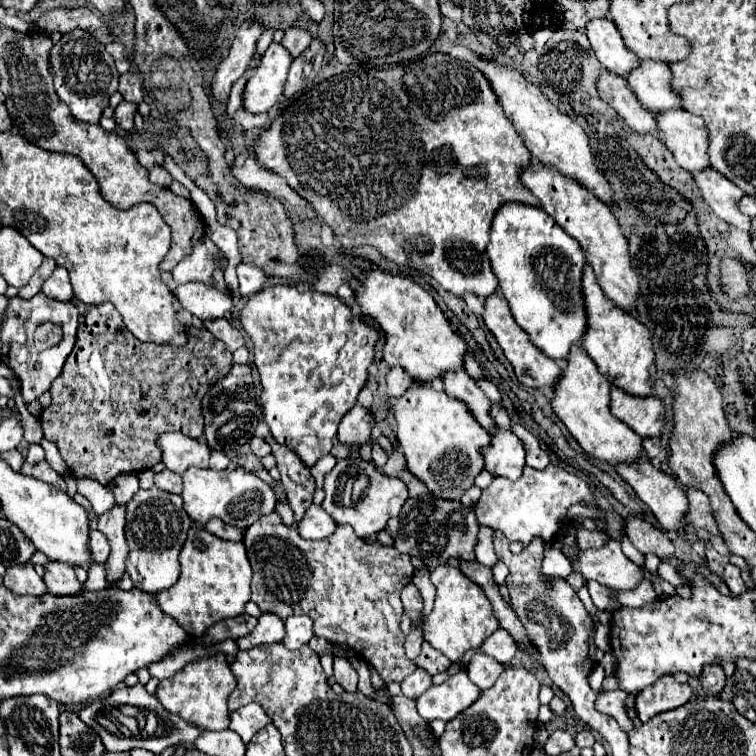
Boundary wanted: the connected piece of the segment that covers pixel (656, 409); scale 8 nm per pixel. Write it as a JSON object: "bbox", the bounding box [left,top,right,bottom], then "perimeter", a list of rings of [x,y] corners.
{"bbox":[612,386,664,436],"perimeter":[[[612,386],[612,414],[628,424],[636,434],[644,436],[660,436],[664,428],[664,406],[658,398],[626,398],[626,394],[618,394]]]}

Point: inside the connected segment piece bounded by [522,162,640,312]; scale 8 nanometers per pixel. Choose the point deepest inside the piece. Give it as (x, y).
(585, 218)

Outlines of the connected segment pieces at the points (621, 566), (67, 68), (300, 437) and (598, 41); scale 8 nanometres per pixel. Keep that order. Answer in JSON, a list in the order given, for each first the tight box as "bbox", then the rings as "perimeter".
[{"bbox":[572,540,644,592],"perimeter":[[[610,540],[600,550],[580,552],[580,558],[572,568],[586,580],[596,580],[618,592],[634,590],[644,580],[644,568],[622,552],[618,540]]]},{"bbox":[50,30,118,124],"perimeter":[[[72,30],[70,34],[62,34],[60,42],[50,50],[50,72],[54,78],[56,94],[62,102],[68,104],[74,118],[84,122],[98,124],[102,110],[108,106],[110,96],[118,90],[118,70],[114,66],[114,58],[106,52],[106,48],[90,36],[86,30]]]},{"bbox":[240,284,378,468],"perimeter":[[[282,284],[264,288],[250,296],[240,312],[240,322],[254,342],[254,362],[264,386],[264,420],[268,422],[274,440],[296,452],[306,468],[312,468],[320,456],[332,450],[342,416],[356,404],[356,398],[366,384],[368,366],[374,362],[378,330],[360,316],[354,316],[350,306],[338,296],[316,290],[302,292],[296,286]]]},{"bbox":[588,18,640,76],"perimeter":[[[594,18],[588,22],[588,40],[596,52],[596,58],[618,76],[628,76],[640,66],[636,54],[632,54],[616,30],[616,24],[608,18]]]}]

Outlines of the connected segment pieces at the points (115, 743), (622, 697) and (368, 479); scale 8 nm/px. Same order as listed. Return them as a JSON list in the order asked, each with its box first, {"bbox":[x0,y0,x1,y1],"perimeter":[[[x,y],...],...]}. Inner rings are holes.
[{"bbox":[78,686,202,754],"perimeter":[[[122,686],[110,692],[106,698],[98,698],[78,710],[82,722],[86,722],[96,734],[102,738],[108,752],[124,752],[132,748],[146,748],[160,754],[166,746],[178,744],[194,744],[196,738],[202,734],[192,722],[186,722],[180,714],[166,710],[160,700],[148,694],[146,686]]]},{"bbox":[596,688,634,734],"perimeter":[[[618,688],[618,690],[612,690],[612,692],[602,692],[602,694],[598,696],[598,700],[596,700],[596,708],[598,708],[600,712],[606,712],[606,714],[614,716],[616,722],[620,724],[620,728],[628,734],[630,728],[634,728],[634,724],[632,724],[632,720],[628,718],[626,708],[624,708],[626,698],[628,698],[626,690],[620,690],[620,688]]]},{"bbox":[322,456,408,538],"perimeter":[[[346,456],[324,478],[326,498],[322,508],[336,520],[336,524],[348,524],[360,538],[368,538],[386,528],[386,522],[400,514],[408,490],[400,478],[390,478],[378,472],[372,460]]]}]

